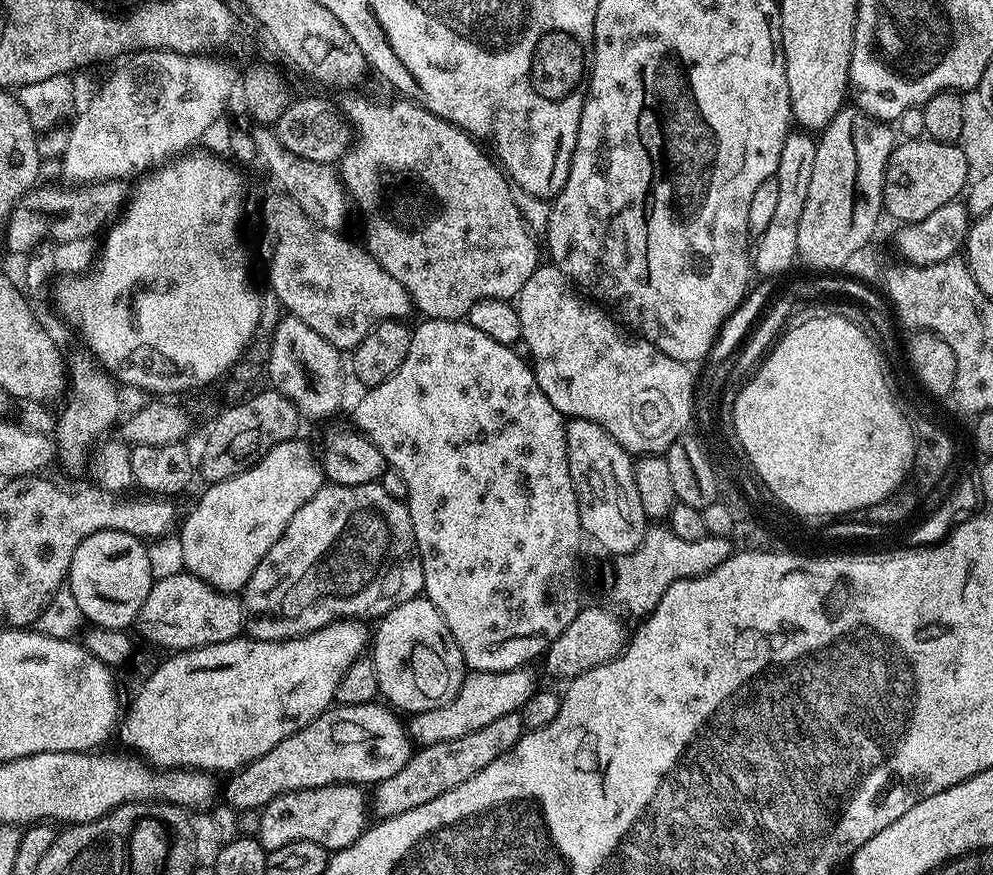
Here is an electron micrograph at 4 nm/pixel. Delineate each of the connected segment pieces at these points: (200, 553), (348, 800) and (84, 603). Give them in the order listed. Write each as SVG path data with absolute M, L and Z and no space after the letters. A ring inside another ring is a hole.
M293 438L271 448L253 468L246 469L242 474L226 478L217 484L208 484L196 509L185 520L183 517L178 528L185 569L218 592L243 593L254 570L258 570L258 562L262 562L270 546L274 546L274 542L282 538L290 518L294 518L294 514L302 510L302 506L306 506L306 502L310 502L310 498L314 498L314 494L318 494L325 483L321 461L316 456L312 457L311 450L300 438Z
M331 784L321 788L283 792L278 798L271 800L260 813L261 830L258 837L260 844L267 853L278 850L290 842L298 842L299 840L314 842L318 846L329 850L339 850L350 846L364 833L364 829L369 823L368 806L370 810L370 804L369 801L368 804L364 801L364 792L365 789L363 787L354 784Z
M106 528L90 534L74 550L74 558L68 567L66 586L73 592L74 601L83 619L97 628L128 630L137 623L142 602L150 594L154 579L145 541L125 532Z

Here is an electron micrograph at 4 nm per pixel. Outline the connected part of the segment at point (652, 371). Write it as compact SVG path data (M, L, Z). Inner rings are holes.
M551 262L541 263L526 279L526 284L518 295L518 307L520 309L520 317L522 318L522 344L528 347L527 355L530 357L531 363L534 365L534 371L538 378L538 386L546 394L546 398L550 398L550 402L560 415L573 420L589 420L598 426L602 426L602 430L606 430L606 434L610 434L619 442L629 454L664 454L679 436L689 431L690 425L693 423L693 397L694 397L694 374L687 369L686 364L680 360L670 358L666 354L662 354L662 350L658 350L649 340L642 340L635 335L629 334L603 307L597 306L591 299L585 298L574 287L568 277L563 276L557 270L556 265Z

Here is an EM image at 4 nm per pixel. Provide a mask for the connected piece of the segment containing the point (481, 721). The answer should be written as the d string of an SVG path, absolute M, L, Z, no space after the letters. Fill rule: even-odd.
M511 668L508 672L469 671L455 698L434 710L415 713L409 719L412 721L407 721L406 732L420 746L450 742L454 738L462 738L462 734L474 734L474 730L482 730L482 726L494 722L494 718L502 718L502 714L519 712L533 691L532 676L524 668Z

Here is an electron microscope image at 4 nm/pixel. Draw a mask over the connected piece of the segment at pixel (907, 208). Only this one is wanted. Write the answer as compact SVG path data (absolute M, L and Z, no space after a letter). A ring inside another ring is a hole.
M927 138L897 143L888 159L884 179L884 212L899 222L913 224L934 214L938 206L946 206L951 200L957 199L968 183L966 154L959 143L939 144Z

